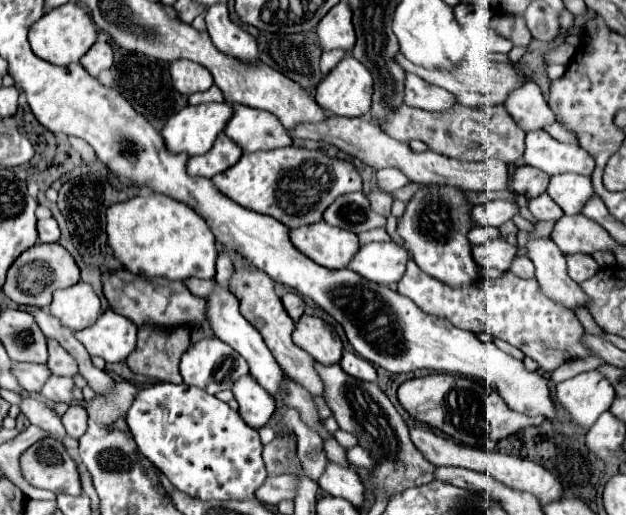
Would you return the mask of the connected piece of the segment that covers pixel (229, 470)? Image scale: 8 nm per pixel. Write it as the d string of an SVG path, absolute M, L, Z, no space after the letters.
M154 383L138 391L134 397L132 407L126 413L126 423L132 431L132 437L138 445L138 451L154 463L168 481L200 499L246 499L254 497L254 489L262 485L266 479L266 467L262 461L262 441L256 429L248 427L238 411L230 409L228 403L220 401L214 395L208 395L206 391L180 383Z

